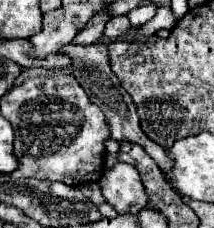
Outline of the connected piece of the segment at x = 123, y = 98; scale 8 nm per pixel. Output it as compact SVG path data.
M91 44L91 46L85 46L85 48L83 46L67 46L65 50L69 50L67 54L73 58L75 76L77 76L77 80L81 80L83 90L91 96L91 102L97 104L97 106L101 106L101 110L105 112L105 118L109 120L109 128L111 128L113 140L117 140L117 142L129 140L129 142L139 144L157 162L157 166L161 168L161 172L169 174L169 170L173 170L175 160L167 154L165 148L161 148L159 144L151 142L151 138L147 138L145 132L141 130L139 116L137 116L137 110L135 110L135 104L133 104L131 96L125 92L125 88L121 86L119 78L111 72L109 56L107 56L107 46L101 46L101 44Z

